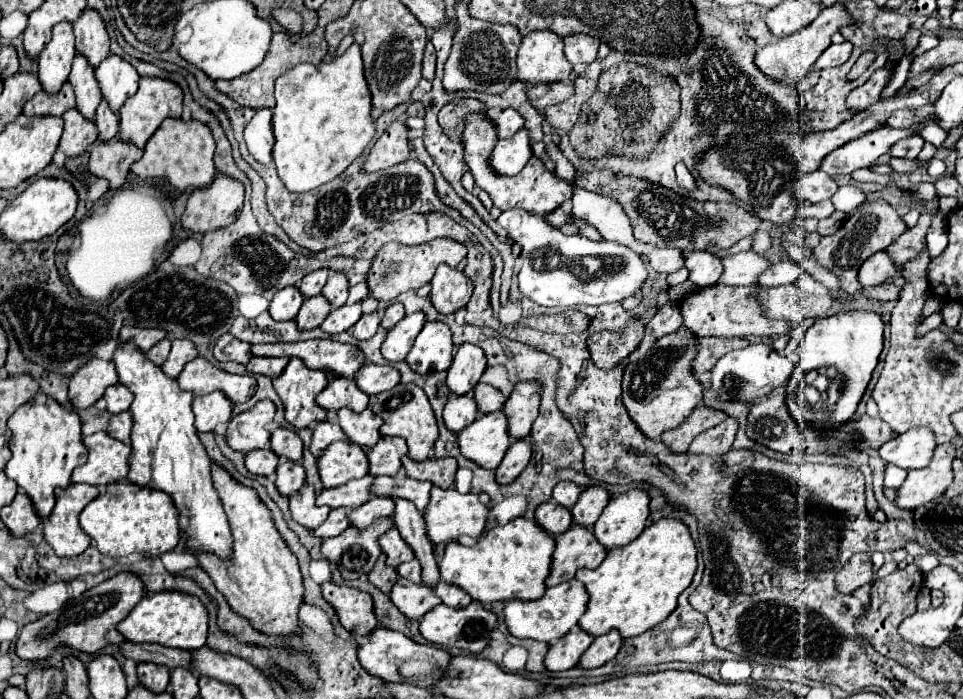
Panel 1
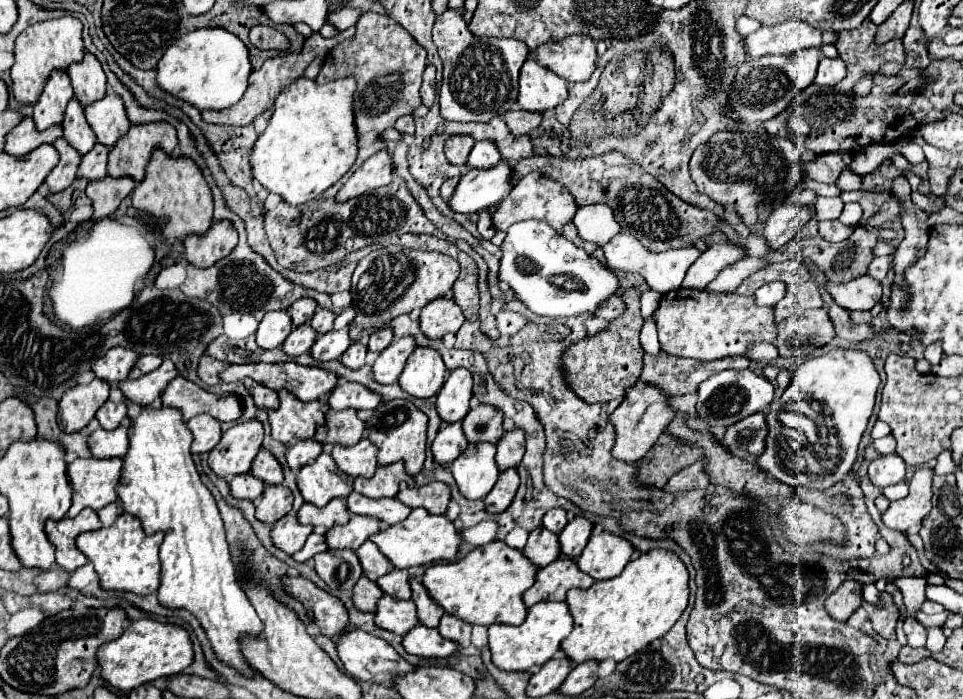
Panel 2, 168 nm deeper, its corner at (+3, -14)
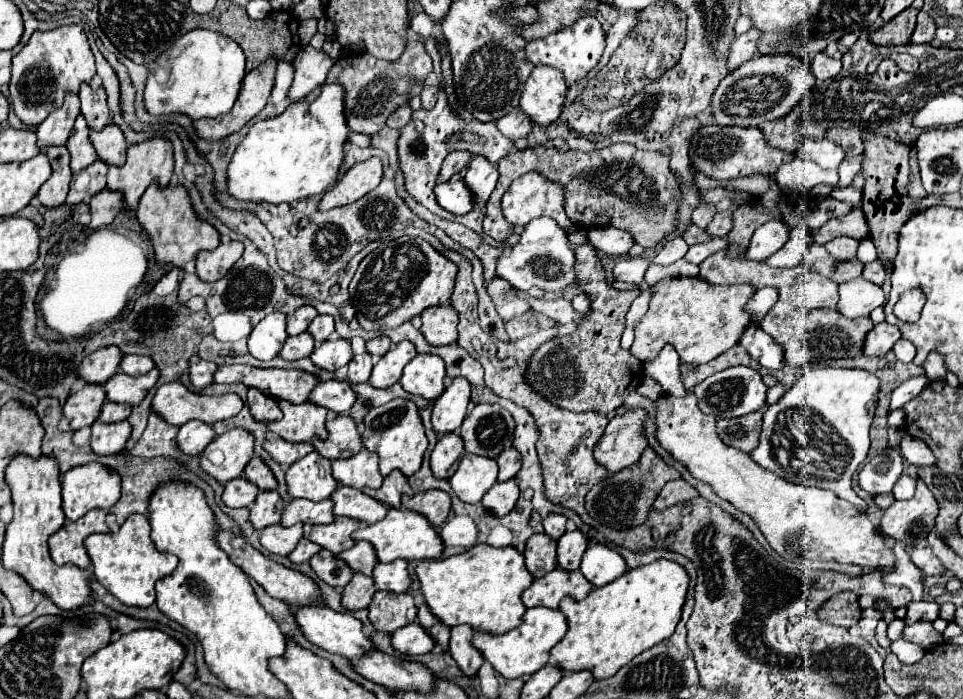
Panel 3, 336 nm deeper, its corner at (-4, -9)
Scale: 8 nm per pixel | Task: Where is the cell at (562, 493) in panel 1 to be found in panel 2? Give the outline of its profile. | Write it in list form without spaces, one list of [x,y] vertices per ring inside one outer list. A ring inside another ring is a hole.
[[[552,508],[548,510],[548,514],[544,514],[544,528],[548,528],[550,532],[560,532],[566,524],[568,524],[568,518],[564,508]]]

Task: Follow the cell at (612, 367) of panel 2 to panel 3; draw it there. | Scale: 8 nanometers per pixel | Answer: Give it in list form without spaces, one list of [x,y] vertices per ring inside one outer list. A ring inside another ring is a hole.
[[[593,245],[575,247],[575,257],[575,283],[589,297],[591,309],[583,315],[581,323],[571,335],[543,343],[529,357],[523,377],[535,393],[561,409],[573,413],[595,411],[601,415],[611,415],[643,381],[643,363],[619,347],[621,333],[625,331],[625,315],[633,299],[639,295],[639,289],[615,291],[609,287]]]

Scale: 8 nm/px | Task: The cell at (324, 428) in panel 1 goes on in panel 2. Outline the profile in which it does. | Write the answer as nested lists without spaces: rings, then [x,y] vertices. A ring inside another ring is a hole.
[[[314,438],[312,440],[298,440],[296,444],[290,446],[290,450],[286,452],[286,460],[288,460],[288,466],[298,472],[302,466],[306,466],[308,462],[312,462],[316,456],[320,456],[324,450],[324,444],[322,442],[316,442]]]

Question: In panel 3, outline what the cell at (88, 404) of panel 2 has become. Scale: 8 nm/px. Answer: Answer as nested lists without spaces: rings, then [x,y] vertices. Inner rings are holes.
[[[85,385],[75,395],[69,395],[63,405],[63,415],[71,421],[71,429],[77,431],[81,427],[93,425],[101,413],[101,405],[105,403],[105,393],[101,385]]]

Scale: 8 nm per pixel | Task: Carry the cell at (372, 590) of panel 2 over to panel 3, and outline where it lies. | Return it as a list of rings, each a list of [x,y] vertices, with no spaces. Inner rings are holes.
[[[355,573],[353,579],[347,583],[347,587],[341,593],[341,605],[349,611],[367,609],[367,605],[371,603],[371,597],[373,597],[375,591],[377,589],[375,589],[371,577]]]

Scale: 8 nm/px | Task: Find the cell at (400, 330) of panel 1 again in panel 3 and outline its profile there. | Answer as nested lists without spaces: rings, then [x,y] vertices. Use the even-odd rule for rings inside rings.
[[[403,341],[399,345],[393,345],[373,367],[369,383],[377,389],[387,389],[395,385],[401,379],[403,367],[417,355],[413,343]]]

